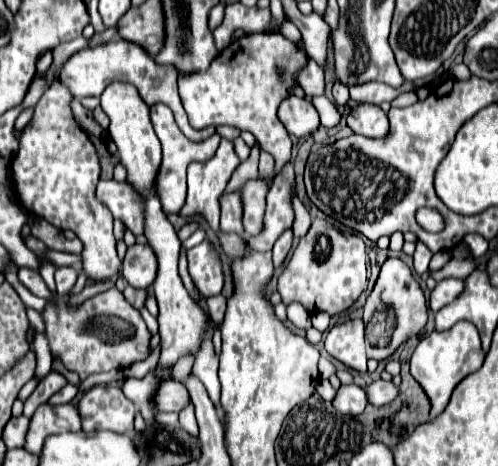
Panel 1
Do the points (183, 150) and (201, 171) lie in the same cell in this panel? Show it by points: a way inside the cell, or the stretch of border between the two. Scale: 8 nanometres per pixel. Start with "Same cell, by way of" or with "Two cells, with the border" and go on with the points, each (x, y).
Two cells, with the border (178, 213), (184, 207), (185, 199), (187, 198), (188, 166), (194, 162), (207, 162), (210, 160), (216, 153), (221, 138)

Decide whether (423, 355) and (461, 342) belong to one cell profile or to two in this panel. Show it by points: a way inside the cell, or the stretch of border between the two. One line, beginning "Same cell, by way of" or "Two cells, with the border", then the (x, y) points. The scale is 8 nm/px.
Same cell, by way of (441, 343)

